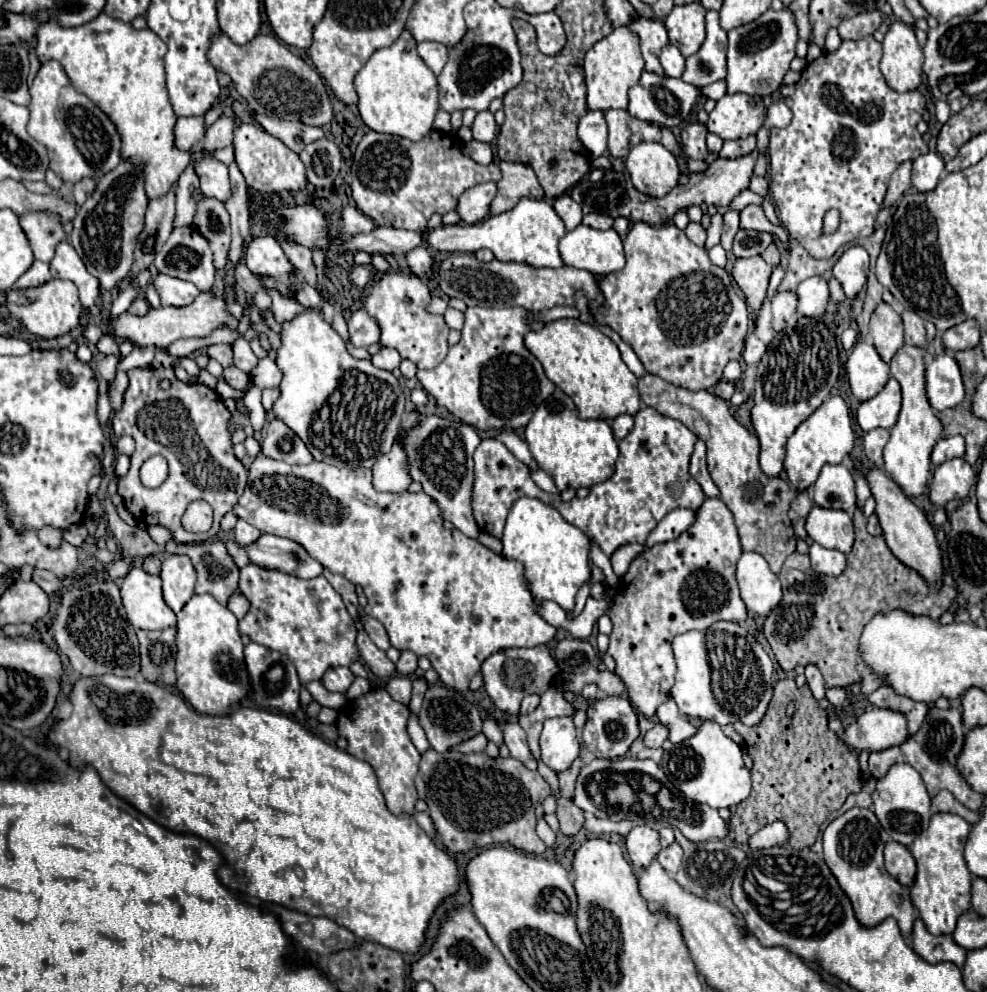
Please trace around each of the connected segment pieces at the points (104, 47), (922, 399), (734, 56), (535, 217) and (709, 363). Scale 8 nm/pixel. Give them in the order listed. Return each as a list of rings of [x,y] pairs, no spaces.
[[[52,13],[48,21],[38,27],[38,33],[40,33],[40,39],[36,43],[38,59],[40,61],[56,59],[62,63],[74,89],[84,93],[88,99],[92,99],[116,125],[118,135],[122,139],[120,155],[124,161],[130,161],[144,171],[148,197],[164,195],[164,191],[168,191],[168,187],[172,185],[172,179],[180,177],[180,171],[184,171],[190,159],[190,153],[180,151],[174,143],[174,125],[176,125],[178,115],[172,109],[168,89],[166,89],[166,77],[164,77],[166,45],[164,41],[148,27],[142,31],[136,31],[132,25],[120,23],[118,19],[112,19],[104,13],[100,13],[94,21],[88,21],[78,27],[60,27]]]
[[[902,345],[890,361],[890,375],[902,387],[902,409],[900,409],[900,417],[896,425],[890,429],[890,441],[884,447],[884,467],[908,497],[922,495],[926,491],[926,485],[930,479],[930,451],[942,433],[942,423],[936,417],[926,395],[924,357],[926,357],[924,347]]]
[[[768,9],[756,21],[732,29],[728,33],[728,93],[746,93],[760,97],[776,93],[784,73],[790,69],[790,61],[794,59],[796,41],[798,31],[794,25],[794,15],[788,9]]]
[[[520,199],[520,203],[506,213],[496,217],[486,217],[474,225],[440,225],[428,233],[426,243],[438,251],[460,251],[460,253],[476,253],[478,249],[490,249],[494,257],[502,263],[526,263],[530,267],[562,267],[562,259],[558,253],[558,241],[564,237],[566,229],[562,219],[556,215],[552,203],[544,199]]]
[[[634,223],[624,239],[624,253],[624,269],[606,275],[600,281],[606,307],[596,311],[596,319],[610,325],[634,349],[648,373],[690,391],[714,387],[722,379],[726,363],[740,359],[748,331],[748,305],[732,287],[732,277],[722,267],[712,265],[706,249],[694,245],[684,231],[672,223],[660,227]]]

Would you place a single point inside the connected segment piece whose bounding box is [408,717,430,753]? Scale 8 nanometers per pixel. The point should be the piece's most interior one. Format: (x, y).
(415, 731)

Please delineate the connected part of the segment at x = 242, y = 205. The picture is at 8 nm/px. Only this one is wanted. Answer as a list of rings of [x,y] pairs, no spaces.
[[[236,163],[230,167],[230,183],[232,183],[232,199],[226,203],[226,209],[230,213],[230,225],[232,225],[232,247],[230,247],[230,261],[236,265],[244,257],[244,243],[250,239],[250,225],[248,225],[248,185],[238,169]]]

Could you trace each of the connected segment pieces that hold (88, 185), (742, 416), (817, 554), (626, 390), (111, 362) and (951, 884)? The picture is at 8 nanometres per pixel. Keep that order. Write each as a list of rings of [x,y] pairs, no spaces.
[[[84,177],[78,183],[74,183],[74,201],[78,205],[84,205],[84,201],[96,191],[96,183],[98,179],[92,179],[92,177]]]
[[[748,399],[748,401],[744,401],[740,407],[734,409],[734,417],[736,417],[748,431],[754,431],[754,429],[752,429],[752,423],[750,423],[750,409],[752,409],[752,405],[754,405],[754,401]]]
[[[818,543],[810,547],[812,569],[824,575],[840,575],[846,569],[846,555],[838,549],[826,549]]]
[[[556,319],[546,323],[538,331],[526,333],[524,345],[542,363],[546,377],[576,403],[582,419],[614,419],[616,415],[622,415],[622,413],[636,415],[636,411],[640,409],[638,377],[626,367],[618,347],[600,329],[588,323],[582,323],[580,319]]]
[[[108,355],[105,356],[104,359],[101,359],[100,363],[98,363],[98,373],[100,373],[100,377],[106,379],[106,381],[112,381],[114,375],[116,375],[118,361],[118,357],[114,355]]]
[[[934,813],[926,831],[922,831],[910,845],[916,859],[916,879],[910,885],[910,899],[920,919],[932,935],[954,933],[958,917],[970,909],[970,871],[964,861],[964,843],[970,823],[960,815]]]

